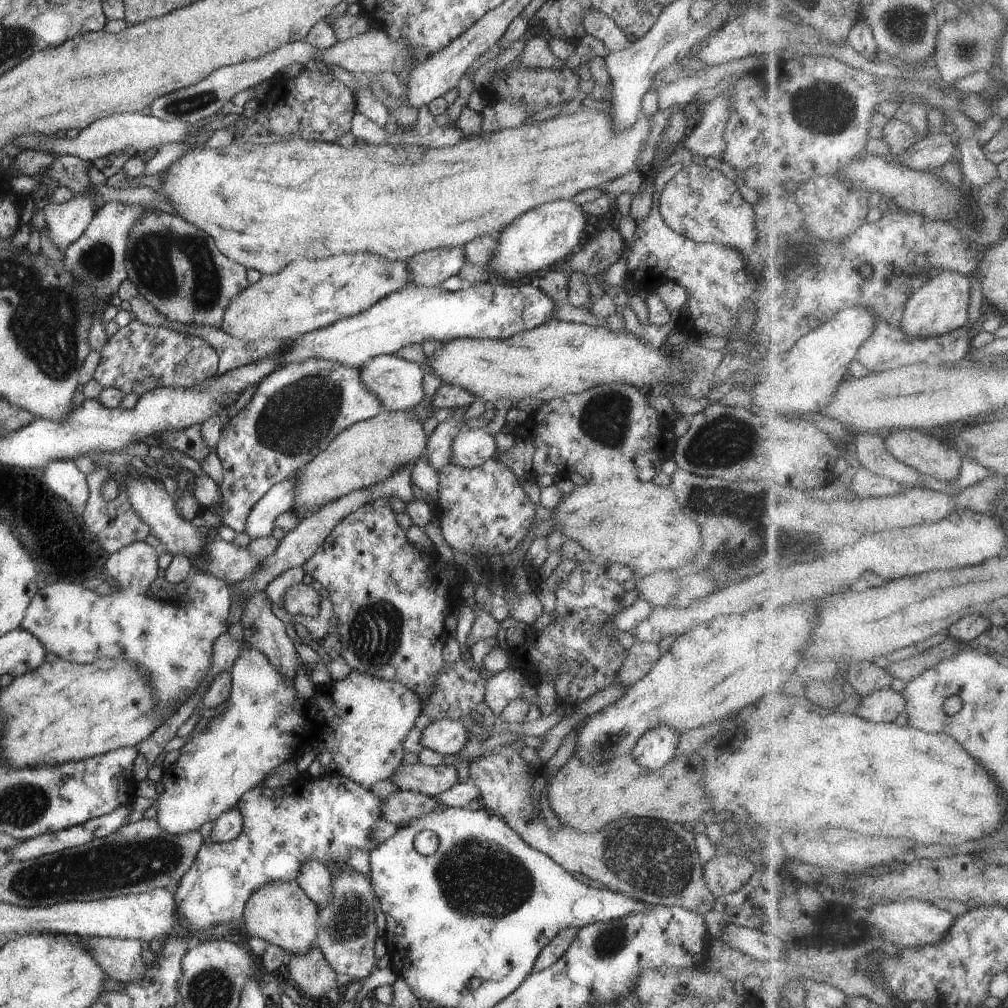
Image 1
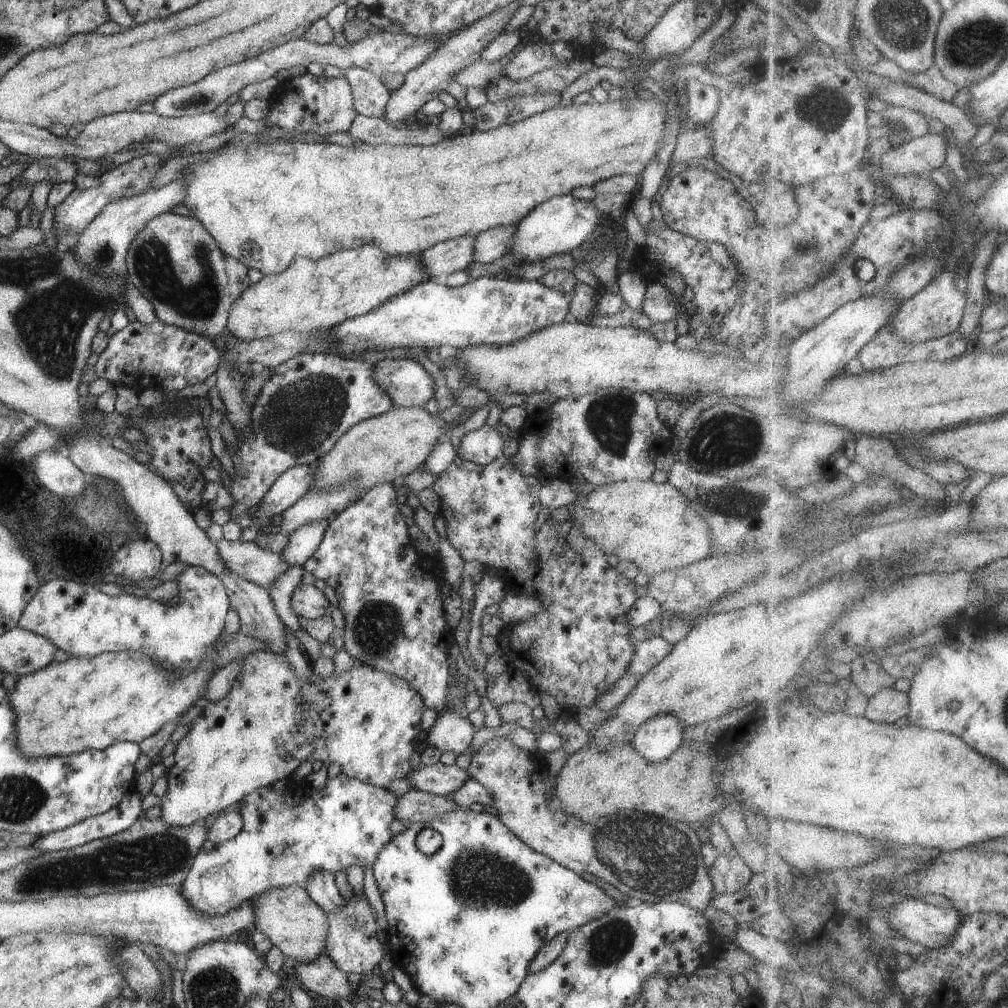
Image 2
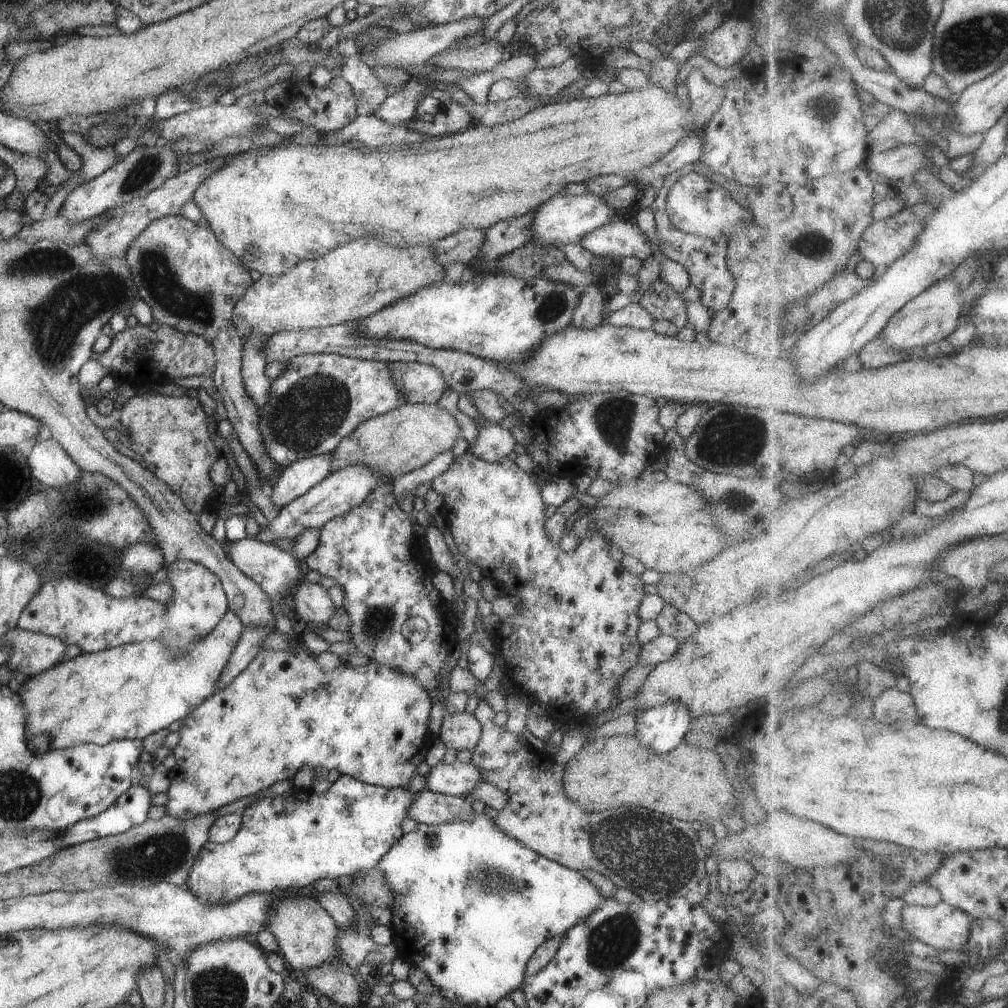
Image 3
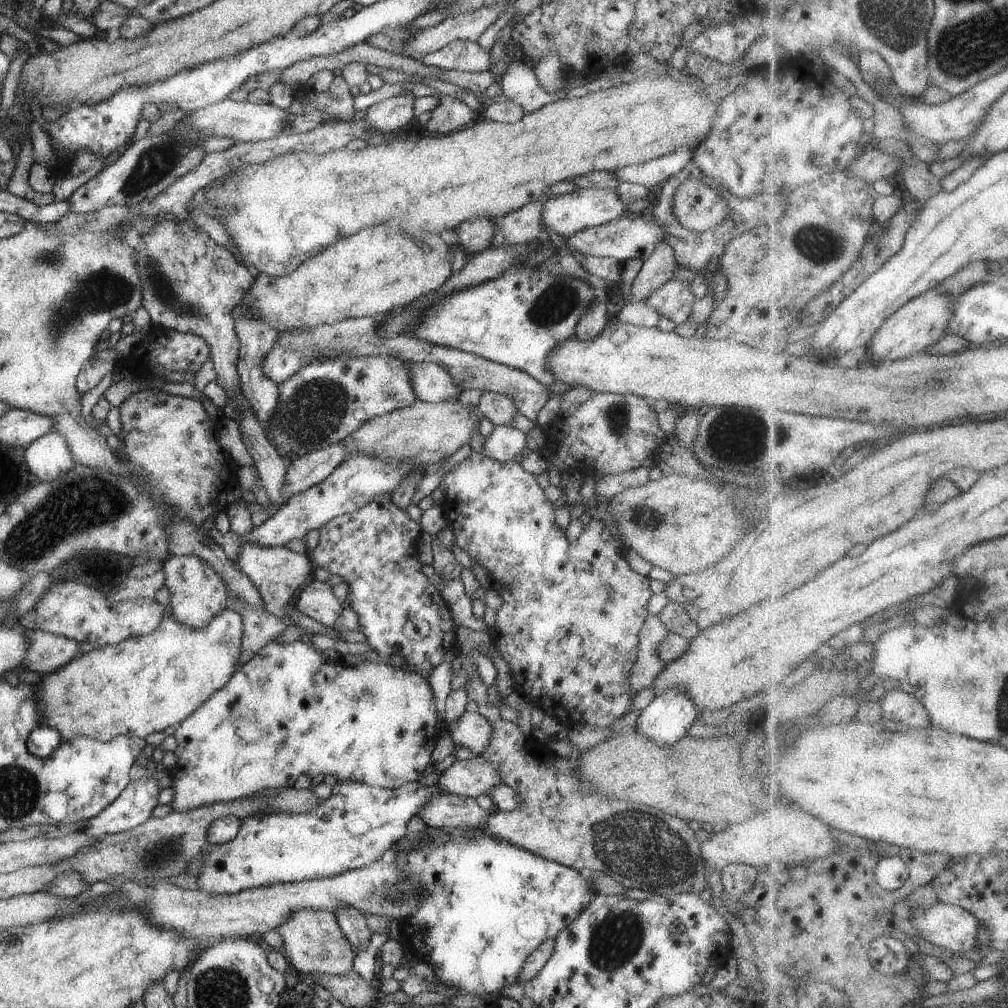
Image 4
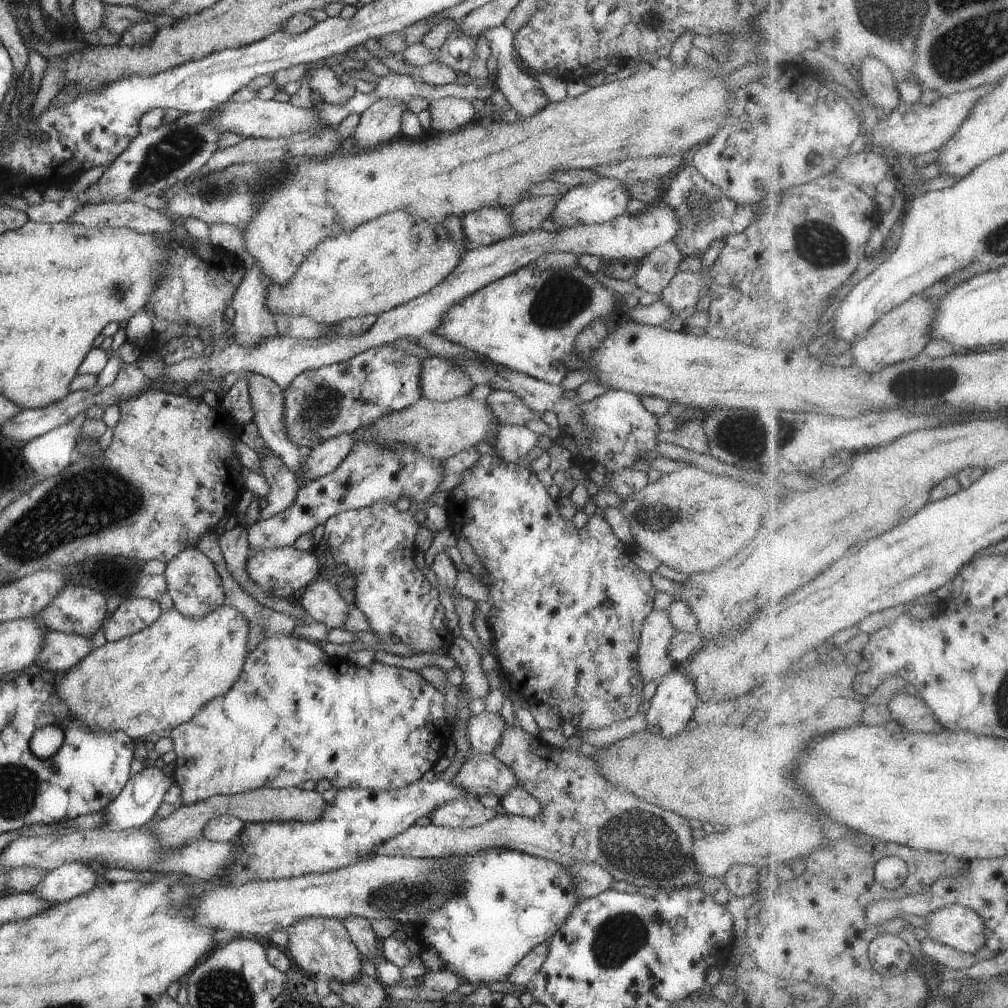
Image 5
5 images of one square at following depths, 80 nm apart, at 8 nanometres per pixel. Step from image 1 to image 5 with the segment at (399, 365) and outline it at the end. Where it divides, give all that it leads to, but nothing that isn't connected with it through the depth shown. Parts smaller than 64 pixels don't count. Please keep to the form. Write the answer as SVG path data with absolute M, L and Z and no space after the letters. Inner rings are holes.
M428 357L421 368L422 397L432 402L448 402L450 399L466 397L473 382L460 367L452 366L448 359Z

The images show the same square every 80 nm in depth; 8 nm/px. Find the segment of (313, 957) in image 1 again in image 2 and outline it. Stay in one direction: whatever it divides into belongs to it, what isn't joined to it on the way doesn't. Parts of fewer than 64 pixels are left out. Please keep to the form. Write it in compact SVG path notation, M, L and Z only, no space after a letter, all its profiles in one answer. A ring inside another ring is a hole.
M326 953L309 963L296 963L294 972L306 992L337 1000L346 1005L356 993L356 988Z

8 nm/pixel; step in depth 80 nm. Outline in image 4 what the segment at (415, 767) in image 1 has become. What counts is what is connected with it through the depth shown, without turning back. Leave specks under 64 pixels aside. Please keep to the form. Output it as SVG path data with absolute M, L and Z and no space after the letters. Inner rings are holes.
M475 755L470 760L457 761L441 772L437 786L442 793L476 799L500 784L504 785L504 782L498 770L482 756Z

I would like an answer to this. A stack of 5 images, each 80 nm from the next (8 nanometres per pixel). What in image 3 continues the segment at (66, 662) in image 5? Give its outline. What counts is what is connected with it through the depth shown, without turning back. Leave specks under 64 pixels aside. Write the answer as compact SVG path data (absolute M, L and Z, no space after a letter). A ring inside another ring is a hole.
M18 627L5 634L4 640L12 646L10 658L6 662L8 668L30 677L60 664L68 648L68 644L60 638Z

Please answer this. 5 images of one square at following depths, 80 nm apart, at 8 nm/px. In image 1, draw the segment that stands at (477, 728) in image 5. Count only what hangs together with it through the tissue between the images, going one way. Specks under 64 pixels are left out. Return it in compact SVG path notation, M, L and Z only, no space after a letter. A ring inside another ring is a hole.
M450 719L432 721L421 732L420 744L423 748L444 756L458 754L473 733L466 732L466 728L459 721Z

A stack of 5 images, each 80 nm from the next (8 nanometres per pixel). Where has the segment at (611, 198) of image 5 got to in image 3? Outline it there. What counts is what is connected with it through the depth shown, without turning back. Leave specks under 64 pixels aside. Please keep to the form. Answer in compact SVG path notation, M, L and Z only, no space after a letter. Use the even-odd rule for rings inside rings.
M584 192L577 196L556 194L545 204L541 204L534 212L531 240L539 247L544 246L544 248L578 243L584 234L609 223L616 216L616 208L612 208L612 204L608 204L606 200L602 200L602 197L590 192Z

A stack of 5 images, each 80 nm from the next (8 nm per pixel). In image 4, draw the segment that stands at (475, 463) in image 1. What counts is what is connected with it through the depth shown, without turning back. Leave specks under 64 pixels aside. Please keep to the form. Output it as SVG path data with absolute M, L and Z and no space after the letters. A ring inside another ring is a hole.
M496 425L492 434L485 438L481 454L497 462L512 462L521 458L521 451L527 444L526 433L509 425Z

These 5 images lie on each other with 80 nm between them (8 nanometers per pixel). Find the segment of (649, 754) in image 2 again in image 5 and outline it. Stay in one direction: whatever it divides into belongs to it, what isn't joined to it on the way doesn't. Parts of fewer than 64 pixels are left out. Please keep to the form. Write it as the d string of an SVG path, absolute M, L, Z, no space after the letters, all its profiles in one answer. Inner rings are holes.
M679 668L661 680L646 712L648 732L673 737L684 731L700 702L694 683Z

